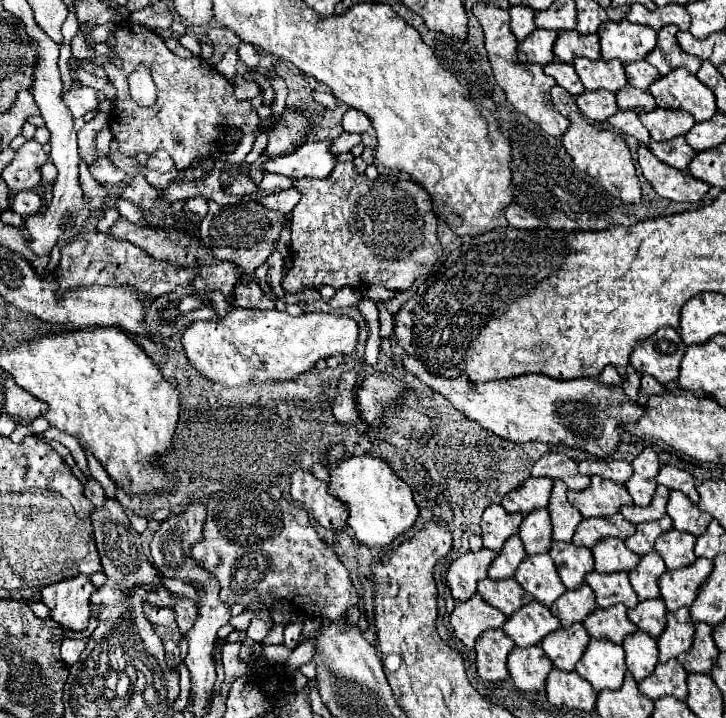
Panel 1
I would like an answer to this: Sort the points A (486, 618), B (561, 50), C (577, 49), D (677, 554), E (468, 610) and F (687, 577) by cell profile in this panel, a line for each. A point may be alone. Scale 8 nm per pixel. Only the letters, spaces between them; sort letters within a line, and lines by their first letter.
A E
B C
D
F

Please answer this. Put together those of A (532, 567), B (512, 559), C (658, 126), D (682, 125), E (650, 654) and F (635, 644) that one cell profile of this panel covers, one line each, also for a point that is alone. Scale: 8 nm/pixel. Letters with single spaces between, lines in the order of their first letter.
A
B
C D
E F

